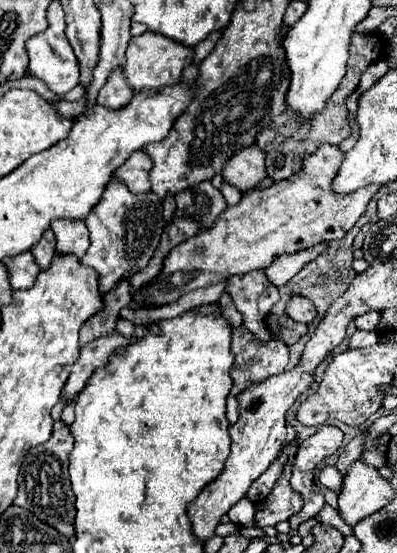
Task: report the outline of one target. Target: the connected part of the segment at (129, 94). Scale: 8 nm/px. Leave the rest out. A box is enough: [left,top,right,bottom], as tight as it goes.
[97,68,133,110]

